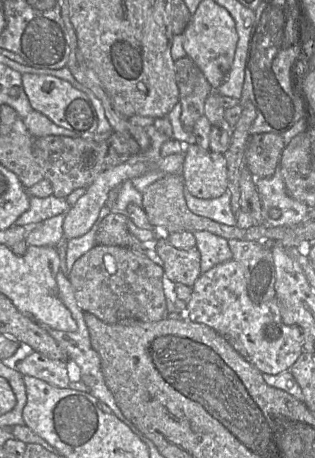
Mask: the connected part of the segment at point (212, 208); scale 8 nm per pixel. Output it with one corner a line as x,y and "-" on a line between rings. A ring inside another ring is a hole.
227,183
227,191
218,198
214,198
214,199
197,198
195,196
191,195
186,190
185,185
184,185
184,195
185,195
185,200
186,200
186,204
187,204
188,208
194,214
209,218
211,220
214,220
218,223
222,223
225,225
229,225
229,226
236,225
236,217
235,217
235,214
231,210
231,194
228,191
228,183

